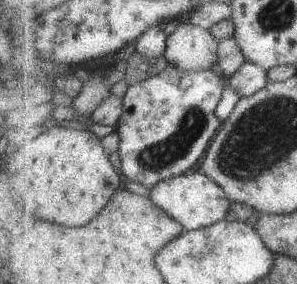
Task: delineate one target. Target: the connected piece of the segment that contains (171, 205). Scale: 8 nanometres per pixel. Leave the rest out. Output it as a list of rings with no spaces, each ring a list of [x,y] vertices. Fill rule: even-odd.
[[[199,170],[159,182],[152,188],[149,196],[161,209],[169,211],[168,214],[182,223],[187,231],[206,228],[225,220],[233,205],[225,188],[203,171],[199,173]]]

